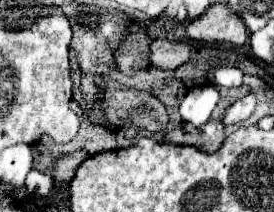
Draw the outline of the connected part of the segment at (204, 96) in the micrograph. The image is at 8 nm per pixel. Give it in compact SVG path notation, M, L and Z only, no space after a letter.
M206 86L204 90L190 90L180 104L182 120L190 122L192 126L202 126L210 118L218 98L220 96L214 86Z

